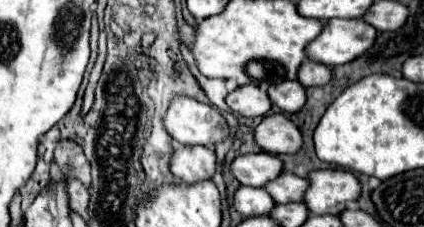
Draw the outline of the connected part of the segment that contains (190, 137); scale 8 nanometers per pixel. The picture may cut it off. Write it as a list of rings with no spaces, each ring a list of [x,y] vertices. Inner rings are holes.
[[[173,96],[163,116],[163,126],[177,144],[213,146],[229,134],[217,108],[189,96]]]

